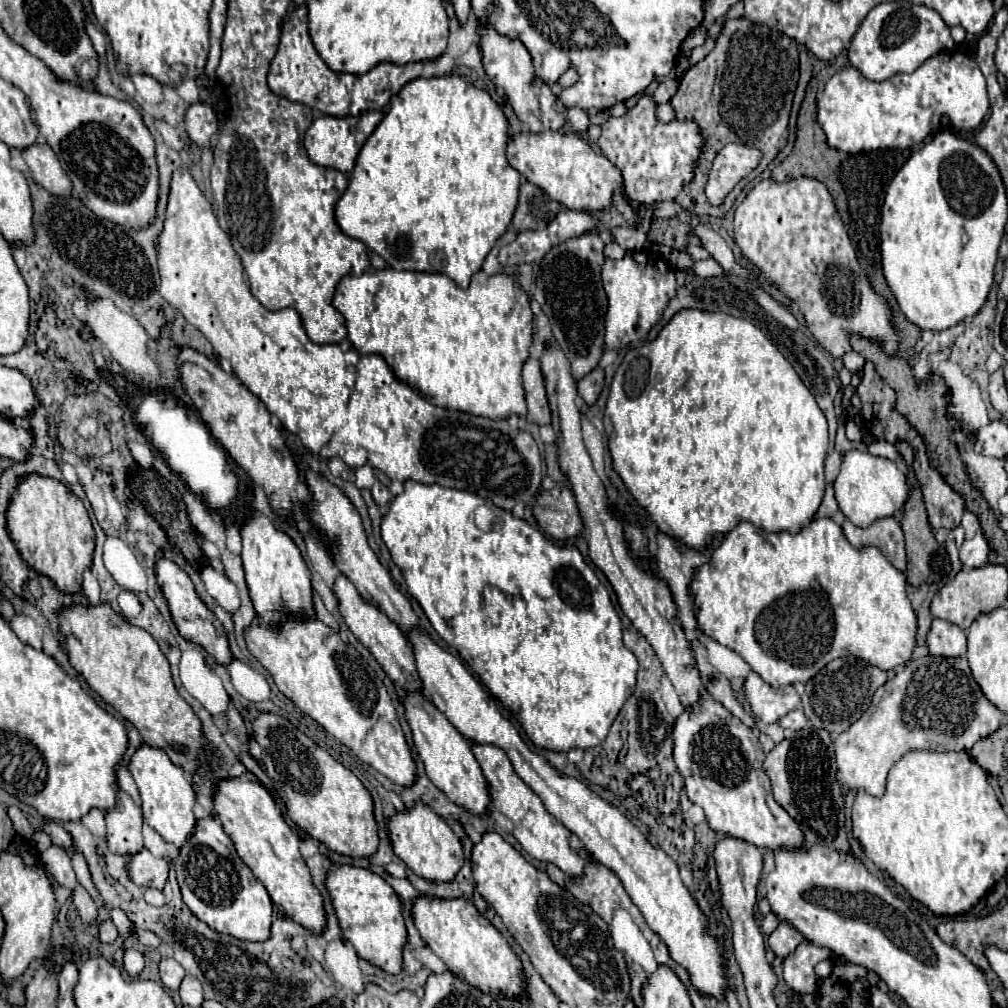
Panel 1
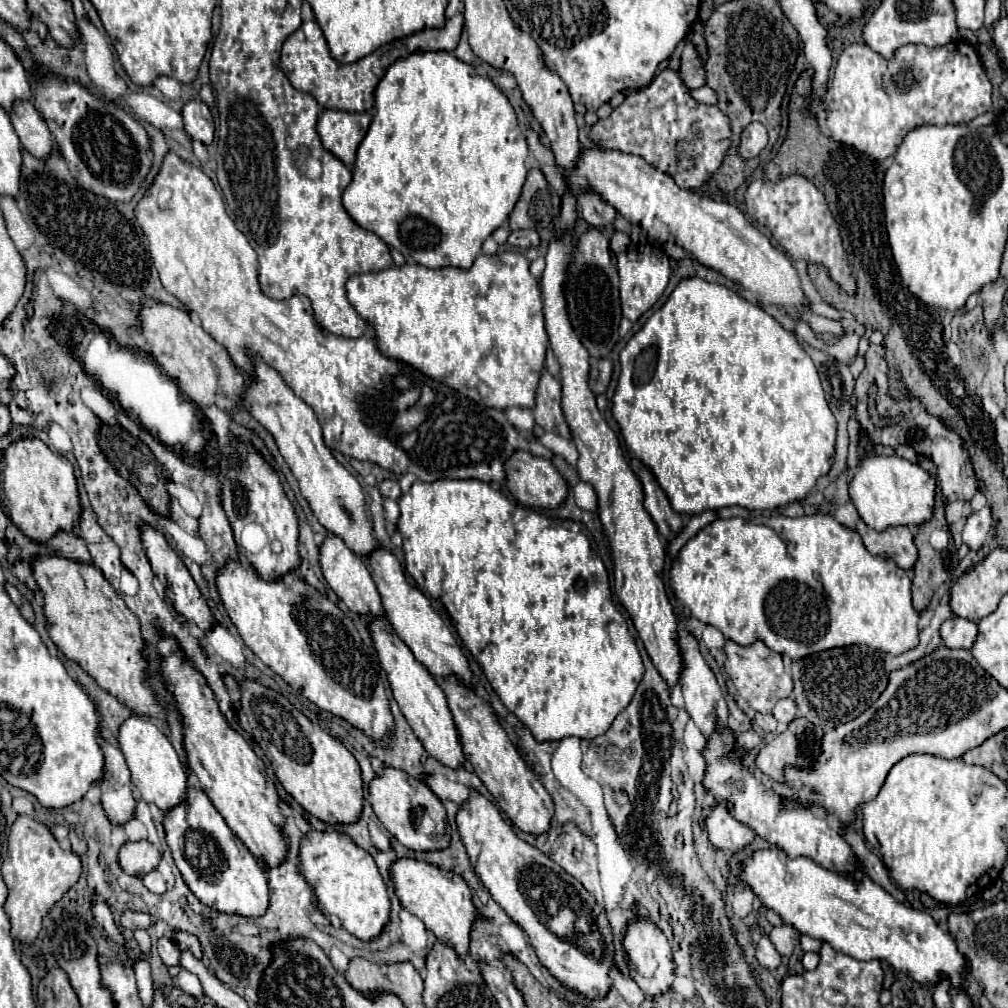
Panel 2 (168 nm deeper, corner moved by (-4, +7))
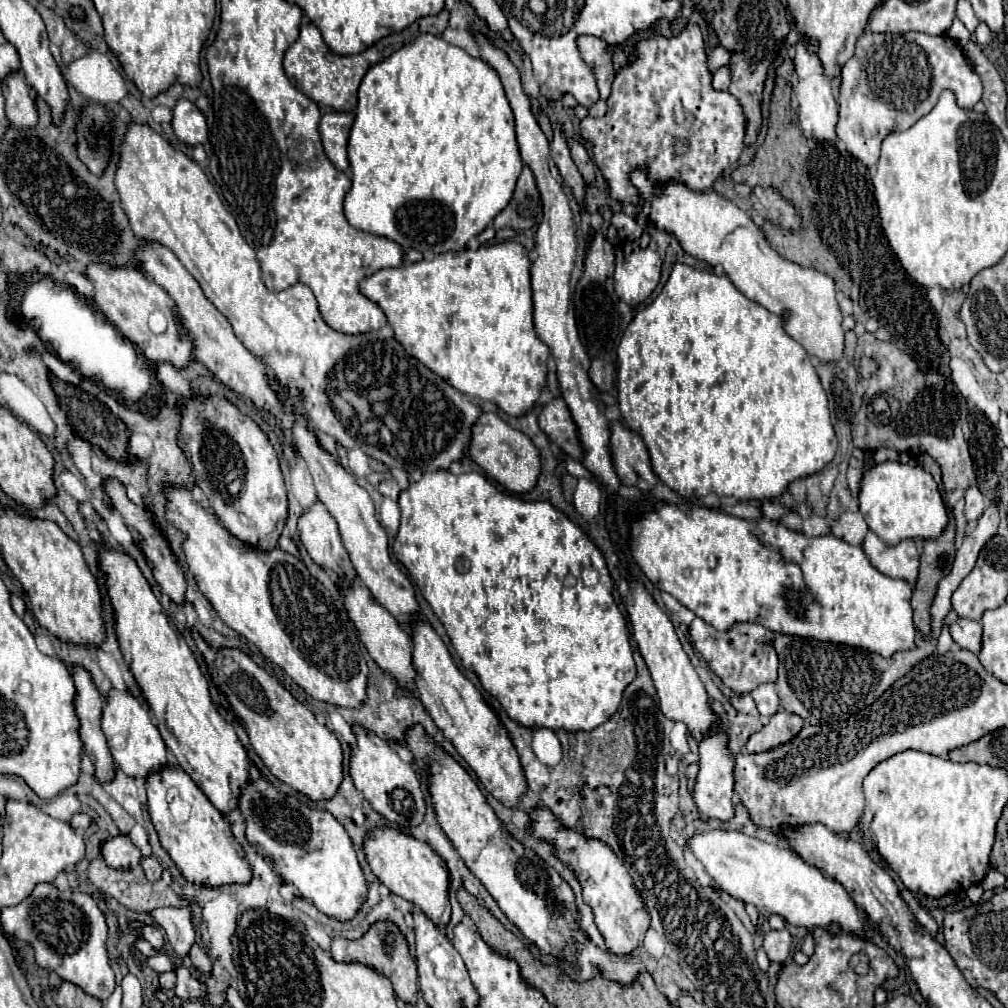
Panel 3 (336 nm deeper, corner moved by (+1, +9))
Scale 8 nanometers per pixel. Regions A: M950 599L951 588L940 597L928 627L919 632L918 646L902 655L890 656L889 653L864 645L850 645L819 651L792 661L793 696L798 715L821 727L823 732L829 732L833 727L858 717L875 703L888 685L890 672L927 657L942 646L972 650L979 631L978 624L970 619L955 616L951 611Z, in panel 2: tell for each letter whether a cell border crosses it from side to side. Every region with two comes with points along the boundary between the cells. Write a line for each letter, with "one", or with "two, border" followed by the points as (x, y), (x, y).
A: two, border (955, 616), (951, 616), (940, 626), (939, 635), (943, 645)

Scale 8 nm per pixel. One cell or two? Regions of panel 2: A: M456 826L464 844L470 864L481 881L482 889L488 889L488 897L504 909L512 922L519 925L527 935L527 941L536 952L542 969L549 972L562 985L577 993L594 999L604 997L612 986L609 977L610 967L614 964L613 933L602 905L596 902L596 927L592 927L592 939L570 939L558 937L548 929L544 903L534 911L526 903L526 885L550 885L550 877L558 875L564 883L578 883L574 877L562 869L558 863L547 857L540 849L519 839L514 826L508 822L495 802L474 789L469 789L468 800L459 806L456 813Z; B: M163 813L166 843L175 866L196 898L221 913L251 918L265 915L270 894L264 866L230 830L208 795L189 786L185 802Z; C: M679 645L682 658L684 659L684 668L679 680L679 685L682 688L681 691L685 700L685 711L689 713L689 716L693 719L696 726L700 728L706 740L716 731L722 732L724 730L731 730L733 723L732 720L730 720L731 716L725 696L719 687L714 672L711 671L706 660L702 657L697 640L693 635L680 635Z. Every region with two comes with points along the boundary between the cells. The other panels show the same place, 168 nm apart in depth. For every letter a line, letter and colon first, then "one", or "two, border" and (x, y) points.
A: one
B: one
C: one

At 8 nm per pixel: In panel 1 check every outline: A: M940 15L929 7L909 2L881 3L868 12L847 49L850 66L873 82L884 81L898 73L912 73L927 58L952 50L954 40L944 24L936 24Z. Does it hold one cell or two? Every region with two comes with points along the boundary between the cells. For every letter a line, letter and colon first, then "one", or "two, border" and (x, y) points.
A: one

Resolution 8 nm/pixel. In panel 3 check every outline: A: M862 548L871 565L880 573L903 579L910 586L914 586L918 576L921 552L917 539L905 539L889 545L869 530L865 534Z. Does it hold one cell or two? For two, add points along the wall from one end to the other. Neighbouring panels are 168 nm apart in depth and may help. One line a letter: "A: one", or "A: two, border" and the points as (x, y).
A: one

